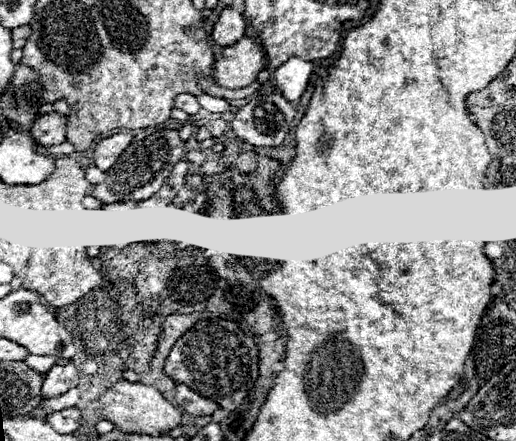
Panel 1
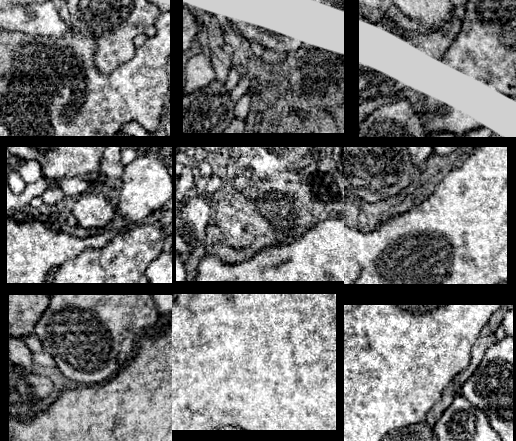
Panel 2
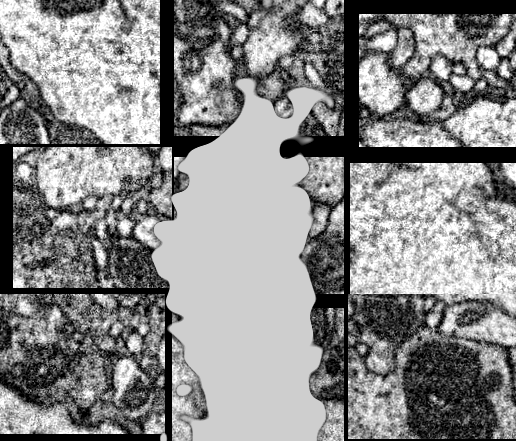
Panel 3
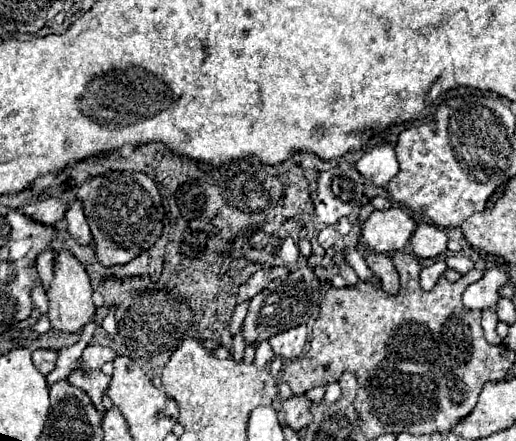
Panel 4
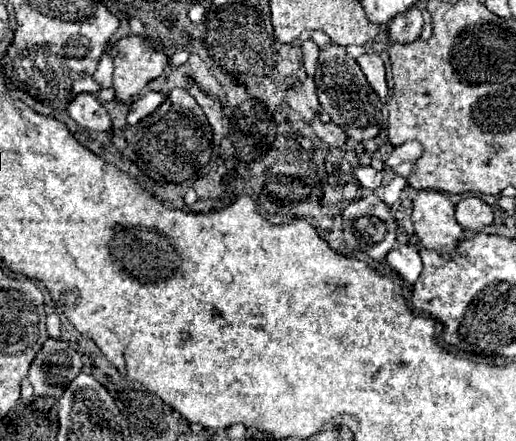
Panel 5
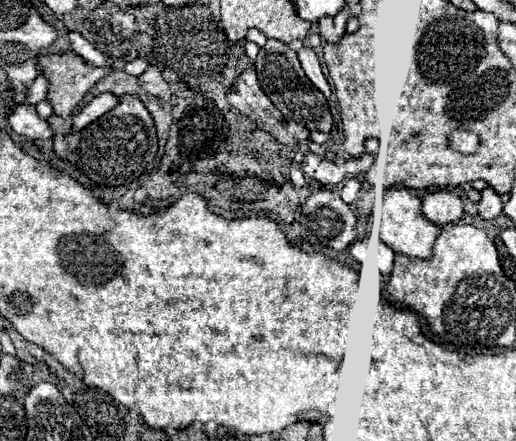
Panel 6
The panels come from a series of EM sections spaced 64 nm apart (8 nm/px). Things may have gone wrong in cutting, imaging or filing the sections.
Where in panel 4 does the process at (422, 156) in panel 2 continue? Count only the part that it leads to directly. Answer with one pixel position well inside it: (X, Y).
(77, 222)

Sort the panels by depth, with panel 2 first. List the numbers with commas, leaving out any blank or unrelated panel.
2, 3, 4, 1, 5, 6

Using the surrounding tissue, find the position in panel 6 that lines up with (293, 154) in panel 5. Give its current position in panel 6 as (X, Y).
(249, 154)

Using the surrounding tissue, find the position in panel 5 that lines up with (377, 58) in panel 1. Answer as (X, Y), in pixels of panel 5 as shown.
(399, 350)

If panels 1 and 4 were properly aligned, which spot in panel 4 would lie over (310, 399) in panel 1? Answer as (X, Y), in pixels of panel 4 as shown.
(95, 117)

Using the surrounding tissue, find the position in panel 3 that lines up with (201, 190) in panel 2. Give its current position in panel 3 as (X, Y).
(122, 356)

